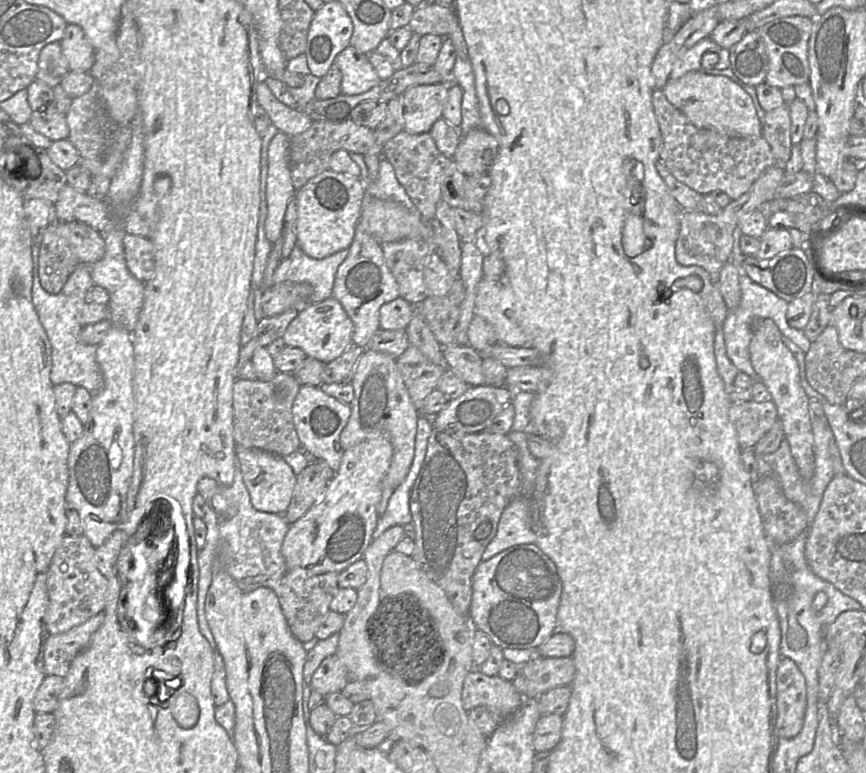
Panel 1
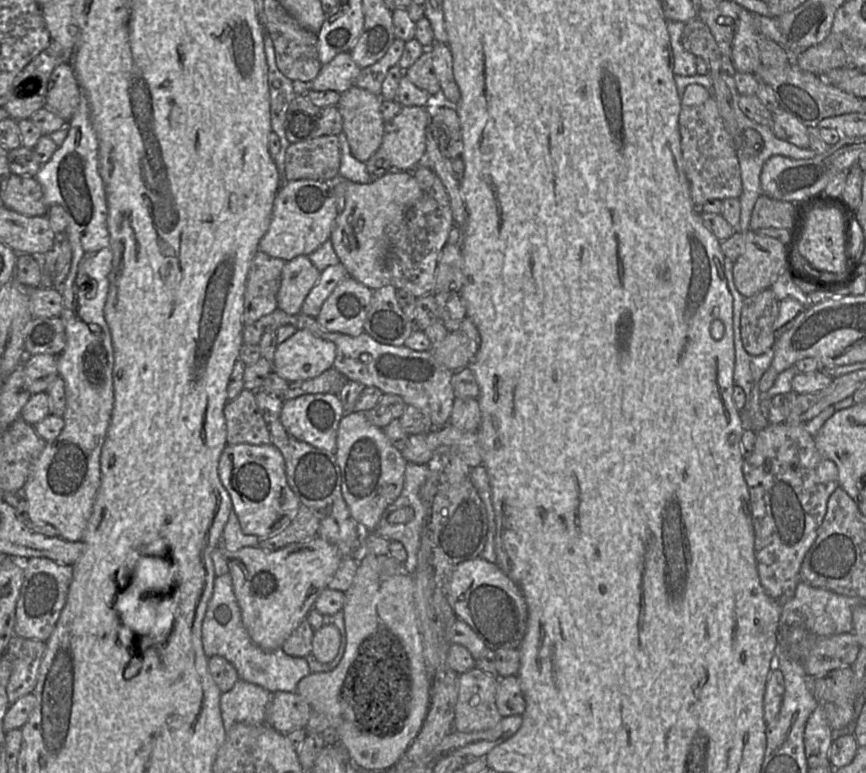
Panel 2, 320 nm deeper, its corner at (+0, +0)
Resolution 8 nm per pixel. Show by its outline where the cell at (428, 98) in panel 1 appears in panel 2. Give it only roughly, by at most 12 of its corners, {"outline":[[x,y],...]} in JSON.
{"outline":[[429,106],[385,121],[380,150],[391,167],[424,161]]}

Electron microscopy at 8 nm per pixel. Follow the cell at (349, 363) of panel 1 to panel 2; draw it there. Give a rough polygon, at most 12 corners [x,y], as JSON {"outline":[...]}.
{"outline":[[334,367],[312,379],[290,382],[281,399],[338,395],[348,379]]}

